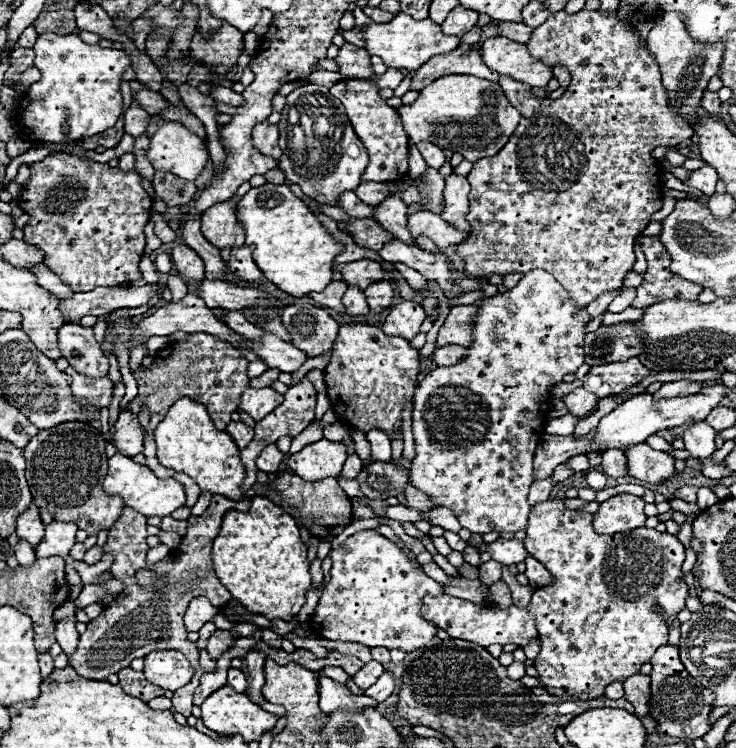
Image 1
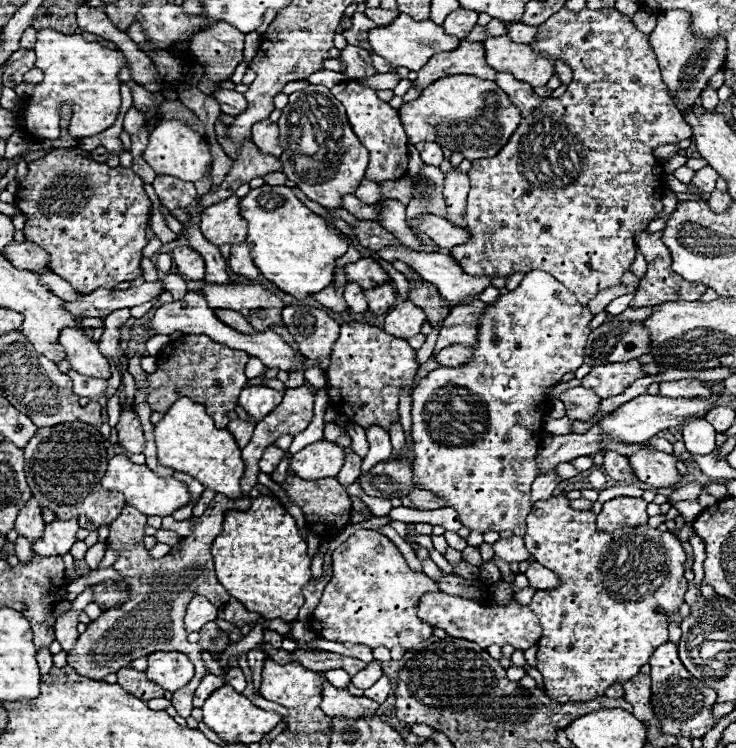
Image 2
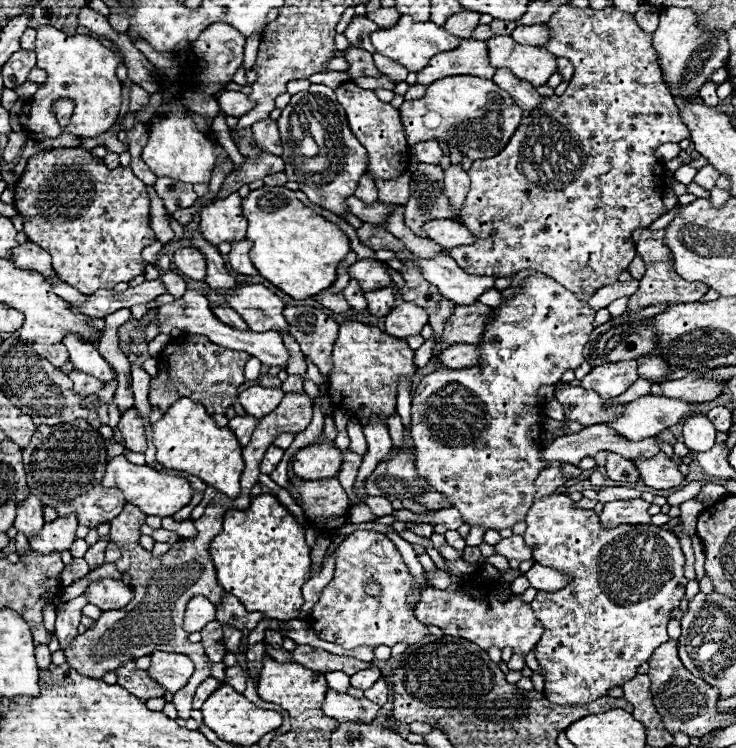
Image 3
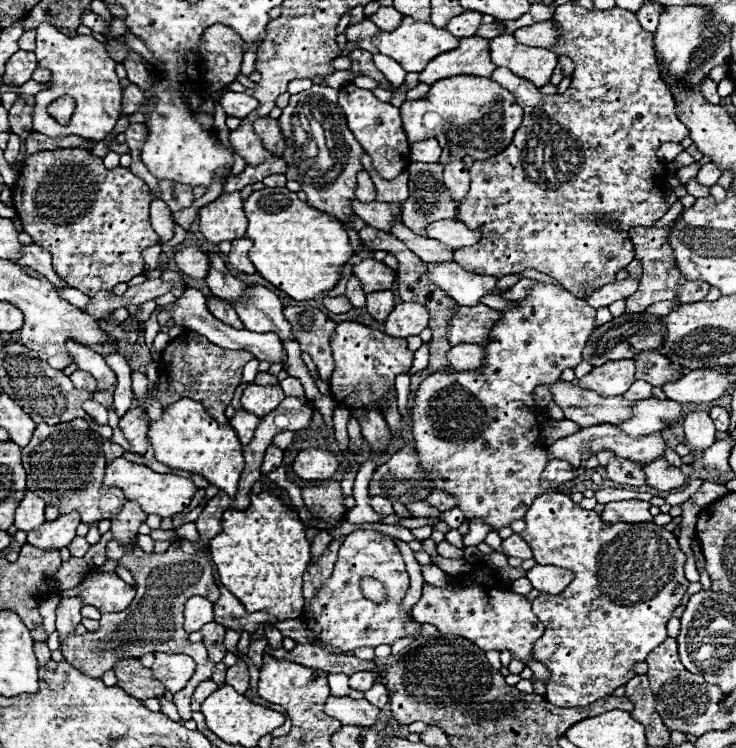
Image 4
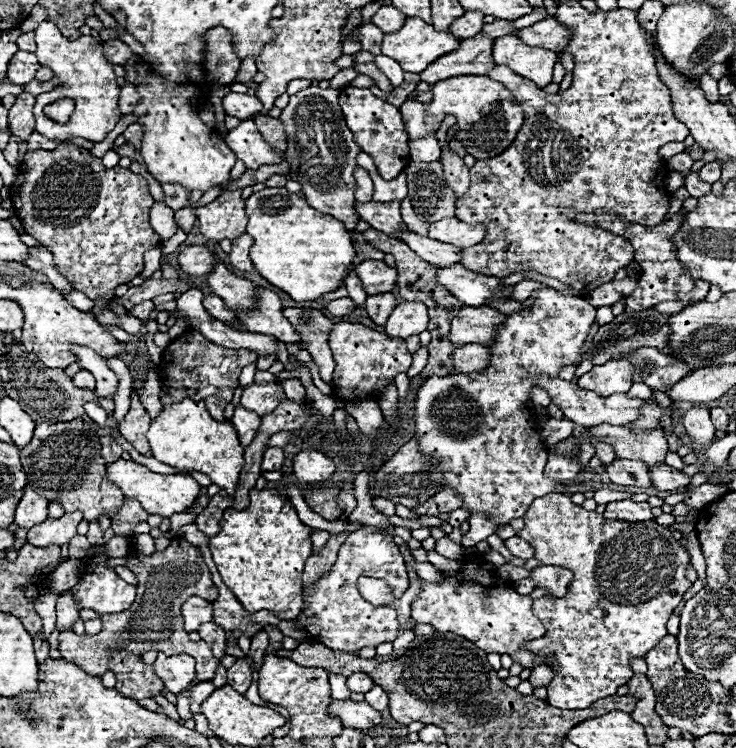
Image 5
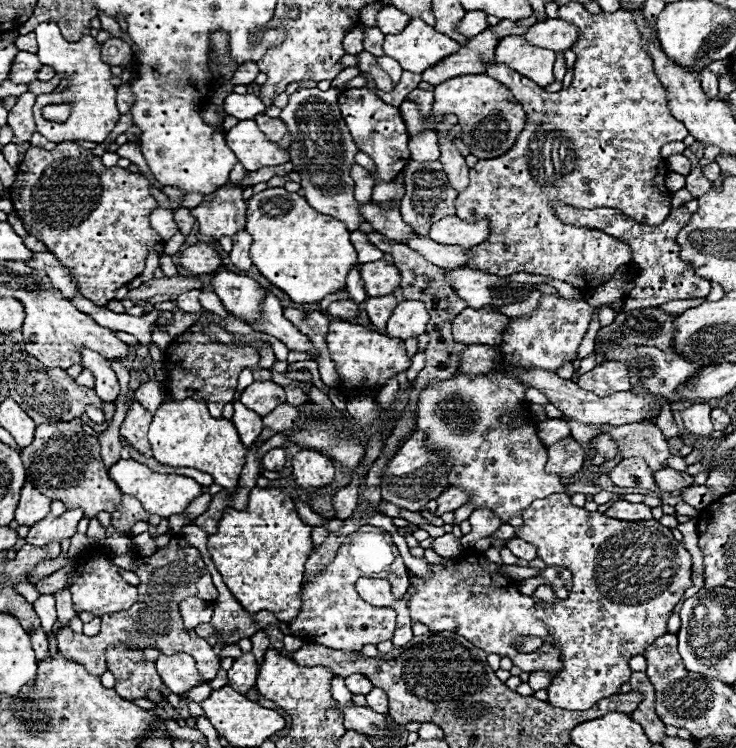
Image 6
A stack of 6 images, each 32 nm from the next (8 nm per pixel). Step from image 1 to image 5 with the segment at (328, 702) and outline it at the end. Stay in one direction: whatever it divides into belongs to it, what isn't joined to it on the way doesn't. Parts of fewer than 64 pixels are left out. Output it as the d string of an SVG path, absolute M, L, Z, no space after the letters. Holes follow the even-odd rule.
M332 700L328 706L328 712L342 720L346 728L358 728L372 732L382 718L376 708L372 708L368 702L354 702L354 700Z

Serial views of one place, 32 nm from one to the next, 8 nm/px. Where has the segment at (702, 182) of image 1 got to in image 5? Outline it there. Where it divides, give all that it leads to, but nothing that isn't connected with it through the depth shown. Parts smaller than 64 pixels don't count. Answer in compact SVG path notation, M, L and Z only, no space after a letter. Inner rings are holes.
M710 162L710 164L704 164L698 172L700 180L706 182L706 184L714 184L718 178L720 178L720 166L716 162Z

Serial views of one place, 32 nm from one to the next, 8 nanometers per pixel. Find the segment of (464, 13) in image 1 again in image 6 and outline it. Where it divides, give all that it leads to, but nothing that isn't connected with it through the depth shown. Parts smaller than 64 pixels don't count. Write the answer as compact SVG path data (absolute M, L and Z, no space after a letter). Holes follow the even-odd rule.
M466 12L466 16L458 22L456 32L460 32L462 36L476 36L480 32L484 32L484 28L488 26L486 22L486 14L484 12Z

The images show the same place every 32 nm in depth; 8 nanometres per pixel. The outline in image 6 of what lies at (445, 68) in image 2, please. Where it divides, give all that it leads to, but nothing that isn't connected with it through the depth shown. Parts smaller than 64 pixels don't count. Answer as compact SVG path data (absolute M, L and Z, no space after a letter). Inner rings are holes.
M490 30L480 32L480 36L470 38L456 54L446 56L440 64L434 64L434 68L424 70L422 80L436 86L454 76L484 74L484 64L492 64L492 52L496 50L498 40L500 36L494 36Z

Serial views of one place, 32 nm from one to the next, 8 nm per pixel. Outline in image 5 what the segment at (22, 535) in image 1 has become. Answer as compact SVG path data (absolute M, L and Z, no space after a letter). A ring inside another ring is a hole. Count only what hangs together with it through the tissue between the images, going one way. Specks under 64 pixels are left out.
M30 486L24 488L24 496L16 508L16 524L18 528L30 530L36 524L42 524L48 514L48 500L38 496Z

